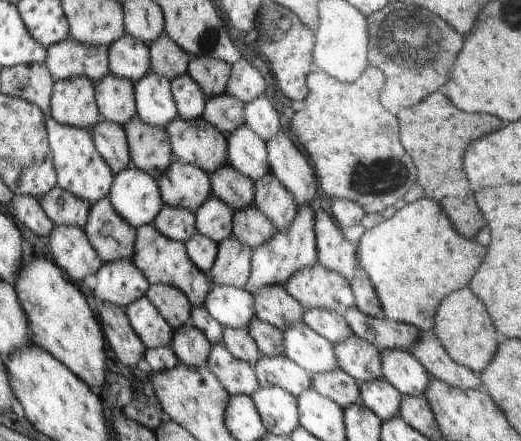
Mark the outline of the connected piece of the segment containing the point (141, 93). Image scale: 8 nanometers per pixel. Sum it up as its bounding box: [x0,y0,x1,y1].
[133,70,179,129]

